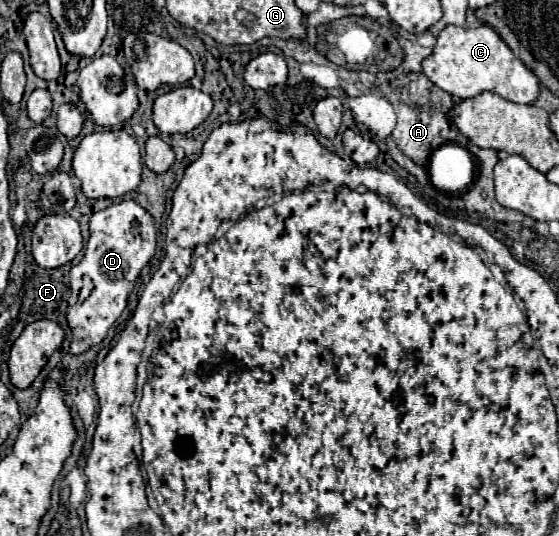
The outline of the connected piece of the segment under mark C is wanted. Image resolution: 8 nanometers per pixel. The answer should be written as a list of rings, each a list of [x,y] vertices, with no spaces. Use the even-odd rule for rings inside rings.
[[[446,26],[438,36],[434,52],[422,62],[422,70],[438,88],[458,100],[474,98],[484,90],[490,90],[516,104],[534,104],[540,94],[540,82],[536,74],[512,54],[512,50],[490,26]]]

